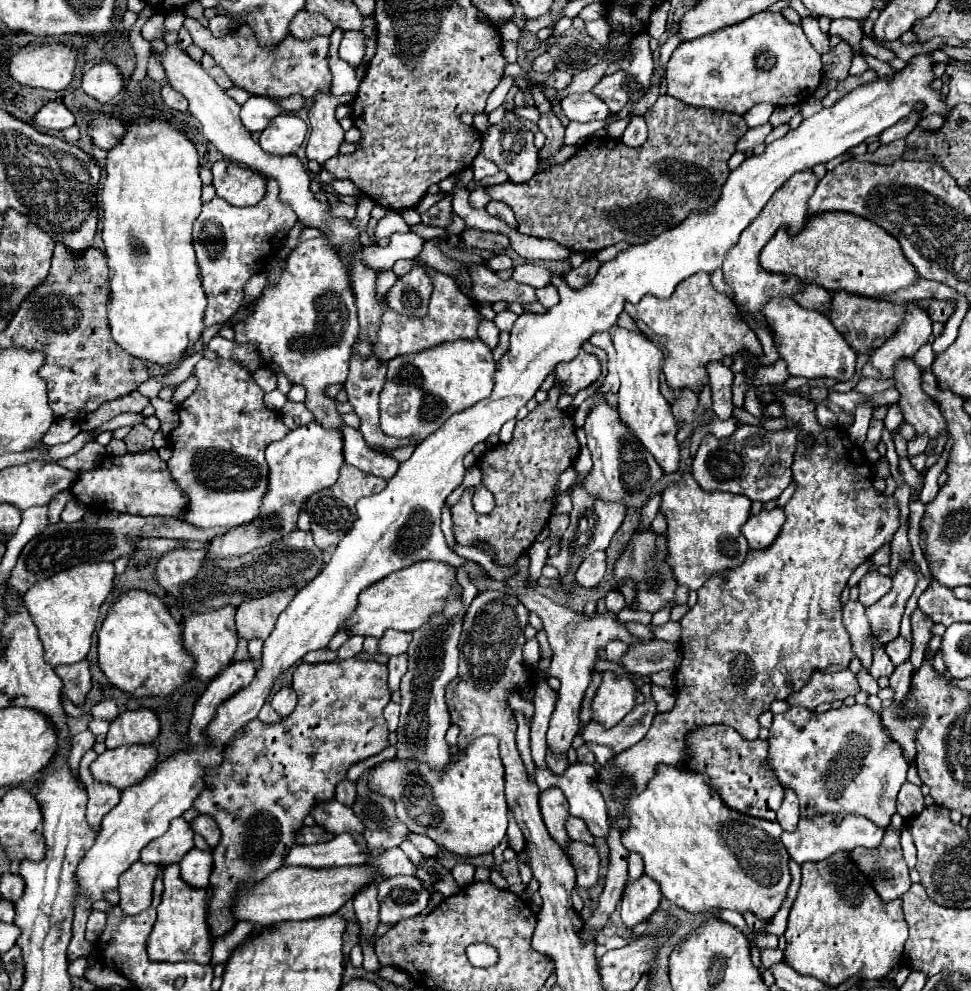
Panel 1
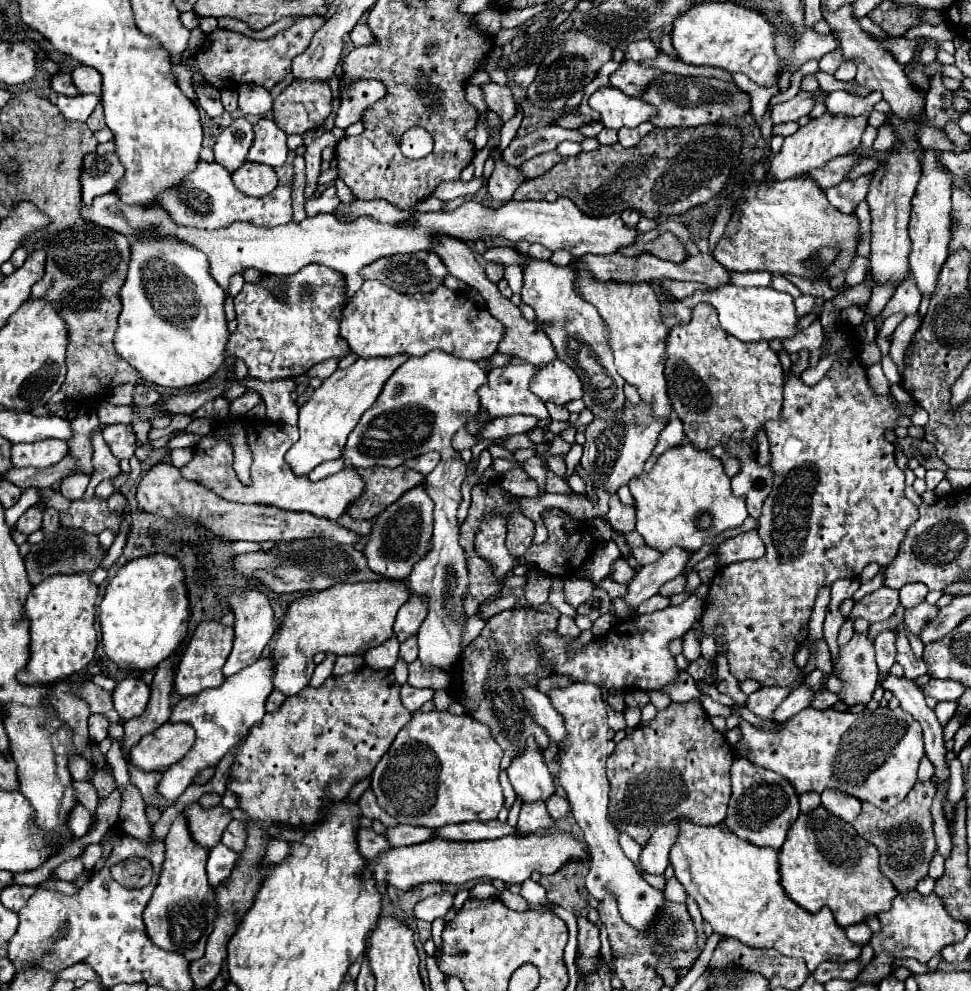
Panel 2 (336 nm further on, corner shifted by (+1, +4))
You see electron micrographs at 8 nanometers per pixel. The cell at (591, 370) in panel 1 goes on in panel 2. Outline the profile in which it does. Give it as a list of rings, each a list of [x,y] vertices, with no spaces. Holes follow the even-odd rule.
[[[553,360],[541,368],[535,378],[531,378],[531,392],[543,402],[565,406],[567,402],[583,396],[583,386],[577,374],[565,362]]]

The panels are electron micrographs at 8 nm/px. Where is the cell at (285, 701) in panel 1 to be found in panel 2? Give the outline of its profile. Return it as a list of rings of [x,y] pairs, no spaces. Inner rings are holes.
[[[401,580],[357,582],[331,586],[313,596],[297,598],[289,604],[285,620],[279,624],[279,636],[273,644],[273,686],[285,696],[301,692],[315,670],[313,656],[317,652],[335,652],[341,656],[365,654],[383,644],[393,634],[397,610],[409,600],[407,584]]]

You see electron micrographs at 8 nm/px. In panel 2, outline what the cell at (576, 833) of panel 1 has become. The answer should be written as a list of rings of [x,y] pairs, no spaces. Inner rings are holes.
[[[553,794],[551,798],[547,798],[547,812],[551,814],[551,818],[563,818],[569,812],[569,802],[565,798],[561,798],[559,794]]]

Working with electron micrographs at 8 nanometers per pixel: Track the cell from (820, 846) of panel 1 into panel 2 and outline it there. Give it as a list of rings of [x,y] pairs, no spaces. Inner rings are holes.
[[[825,790],[821,794],[821,802],[831,814],[843,818],[849,824],[853,824],[861,812],[861,802],[857,798],[851,798],[847,794],[839,794],[837,790]]]

